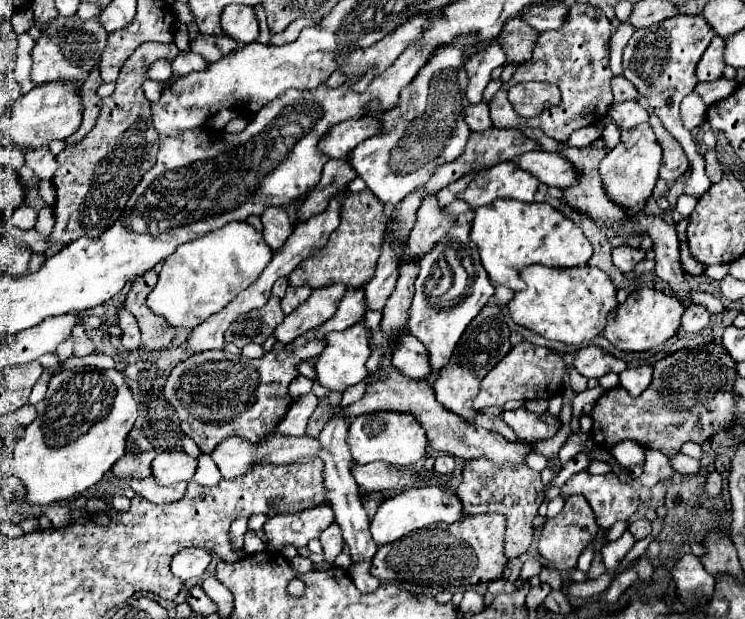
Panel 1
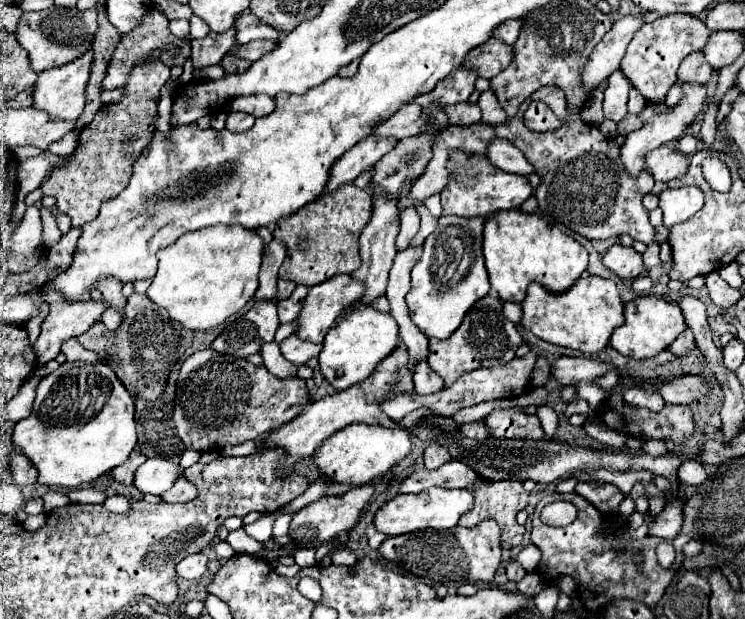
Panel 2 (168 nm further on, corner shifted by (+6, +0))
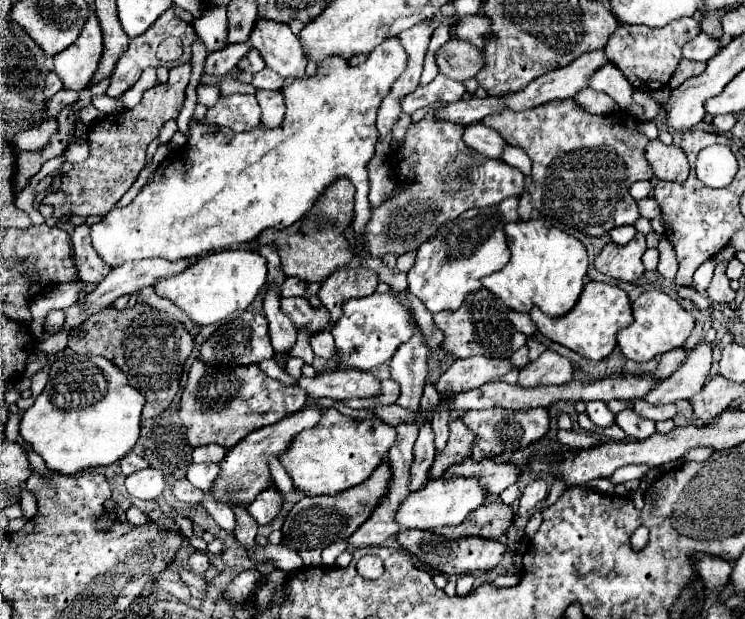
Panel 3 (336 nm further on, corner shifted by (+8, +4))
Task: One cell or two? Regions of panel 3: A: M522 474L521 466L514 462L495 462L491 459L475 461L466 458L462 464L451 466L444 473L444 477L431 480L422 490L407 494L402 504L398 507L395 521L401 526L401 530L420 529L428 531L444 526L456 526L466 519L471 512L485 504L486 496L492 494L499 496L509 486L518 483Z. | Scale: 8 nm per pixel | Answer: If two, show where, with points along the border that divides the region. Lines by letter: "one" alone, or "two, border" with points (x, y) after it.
A: two, border (443, 477), (449, 478), (458, 474), (473, 476), (489, 493)

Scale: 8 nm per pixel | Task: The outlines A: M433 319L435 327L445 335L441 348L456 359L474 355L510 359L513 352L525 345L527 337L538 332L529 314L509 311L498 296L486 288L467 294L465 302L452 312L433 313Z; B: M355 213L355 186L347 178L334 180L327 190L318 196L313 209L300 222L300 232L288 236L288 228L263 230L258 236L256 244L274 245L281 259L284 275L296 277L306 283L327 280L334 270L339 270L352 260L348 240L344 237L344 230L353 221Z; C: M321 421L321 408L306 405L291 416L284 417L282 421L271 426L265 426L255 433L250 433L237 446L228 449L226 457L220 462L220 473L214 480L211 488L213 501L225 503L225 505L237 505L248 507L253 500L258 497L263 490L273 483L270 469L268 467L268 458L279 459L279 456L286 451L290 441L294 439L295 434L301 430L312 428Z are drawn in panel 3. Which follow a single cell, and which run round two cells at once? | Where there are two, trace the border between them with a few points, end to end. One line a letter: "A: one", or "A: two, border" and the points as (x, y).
A: two, border (509, 311), (508, 316), (512, 324), (527, 336)
B: one
C: one

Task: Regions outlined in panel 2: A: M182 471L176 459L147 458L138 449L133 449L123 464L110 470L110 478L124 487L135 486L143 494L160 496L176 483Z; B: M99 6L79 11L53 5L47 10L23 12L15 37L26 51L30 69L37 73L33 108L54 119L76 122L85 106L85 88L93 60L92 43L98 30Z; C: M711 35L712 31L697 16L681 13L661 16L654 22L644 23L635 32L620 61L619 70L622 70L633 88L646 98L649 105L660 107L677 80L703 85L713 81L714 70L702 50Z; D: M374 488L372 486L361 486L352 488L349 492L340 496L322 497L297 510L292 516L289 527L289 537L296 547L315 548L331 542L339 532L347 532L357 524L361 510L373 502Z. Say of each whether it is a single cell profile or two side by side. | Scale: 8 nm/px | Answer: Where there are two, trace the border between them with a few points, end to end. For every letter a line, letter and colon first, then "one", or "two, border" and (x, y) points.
A: two, border (147, 458), (135, 470), (134, 485)
B: two, border (90, 51), (82, 53), (67, 64), (44, 69), (37, 73)
C: two, border (701, 50), (692, 51), (679, 64), (676, 73), (677, 79)
D: one

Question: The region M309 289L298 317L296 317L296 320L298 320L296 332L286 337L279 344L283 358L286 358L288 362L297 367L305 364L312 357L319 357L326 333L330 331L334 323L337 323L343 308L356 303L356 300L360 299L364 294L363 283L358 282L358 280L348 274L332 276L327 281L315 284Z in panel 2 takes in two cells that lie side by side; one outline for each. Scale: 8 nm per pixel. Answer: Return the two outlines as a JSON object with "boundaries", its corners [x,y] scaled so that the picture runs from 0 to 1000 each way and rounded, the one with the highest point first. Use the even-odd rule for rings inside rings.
{"boundaries":[[[[455,443],[446,446],[446,449],[436,456],[417,462],[415,467],[407,486],[407,494],[400,506],[400,512],[397,512],[397,517],[400,517],[400,530],[397,530],[395,540],[403,549],[432,556],[435,554],[438,538],[455,517],[460,498],[467,496],[472,489],[478,489],[478,485],[486,480],[489,475],[489,460],[477,449],[472,449],[471,444]]],[[[396,540],[384,544],[374,556],[380,578],[399,593],[409,588],[419,577],[428,577],[431,562],[432,556],[403,549]]]]}

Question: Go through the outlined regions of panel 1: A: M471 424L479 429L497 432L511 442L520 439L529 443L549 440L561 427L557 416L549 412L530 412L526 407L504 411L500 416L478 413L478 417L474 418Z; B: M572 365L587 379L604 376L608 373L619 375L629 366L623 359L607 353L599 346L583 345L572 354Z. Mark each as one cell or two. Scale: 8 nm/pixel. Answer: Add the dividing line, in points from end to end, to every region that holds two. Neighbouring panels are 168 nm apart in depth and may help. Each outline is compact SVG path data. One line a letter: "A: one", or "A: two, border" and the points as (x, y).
A: two, border (499, 416), (509, 427), (517, 438)
B: one

